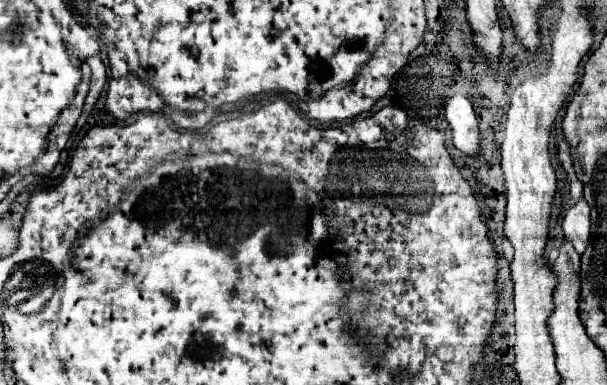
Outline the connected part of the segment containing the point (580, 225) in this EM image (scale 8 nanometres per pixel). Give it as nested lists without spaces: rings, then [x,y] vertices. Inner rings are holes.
[[[583,198],[573,204],[567,216],[563,218],[563,232],[565,238],[575,246],[575,250],[583,254],[589,240],[589,206]]]

